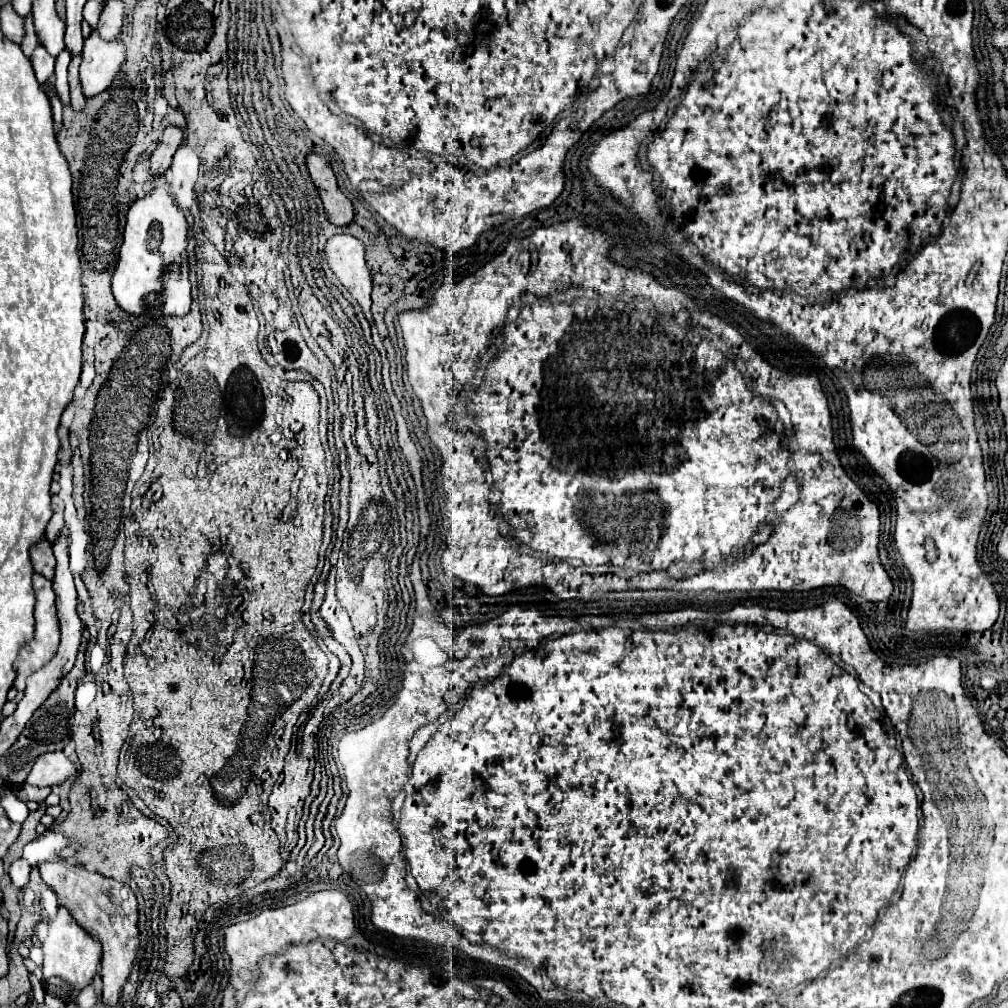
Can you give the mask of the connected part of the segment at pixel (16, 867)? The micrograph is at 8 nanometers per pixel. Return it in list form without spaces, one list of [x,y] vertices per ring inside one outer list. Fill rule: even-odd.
[[[17,859],[11,867],[9,867],[9,877],[11,877],[11,883],[21,889],[27,885],[29,881],[29,873],[31,873],[31,865],[25,861],[25,859]]]

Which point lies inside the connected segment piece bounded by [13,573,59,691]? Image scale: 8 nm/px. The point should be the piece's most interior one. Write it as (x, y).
(34, 654)

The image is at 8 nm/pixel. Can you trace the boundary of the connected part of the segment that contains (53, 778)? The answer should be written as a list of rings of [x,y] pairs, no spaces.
[[[63,751],[43,753],[37,757],[25,783],[35,787],[55,787],[71,775],[75,775],[75,765],[63,755]]]

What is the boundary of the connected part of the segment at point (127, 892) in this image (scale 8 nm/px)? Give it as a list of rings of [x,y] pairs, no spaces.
[[[51,861],[37,865],[41,879],[57,893],[59,905],[65,905],[75,921],[95,935],[101,941],[101,977],[103,977],[103,1001],[107,1007],[117,1007],[121,985],[127,981],[137,947],[139,947],[139,929],[137,929],[137,899],[133,891],[115,881],[107,879],[99,873],[87,871],[83,865],[71,865],[67,861]]]

